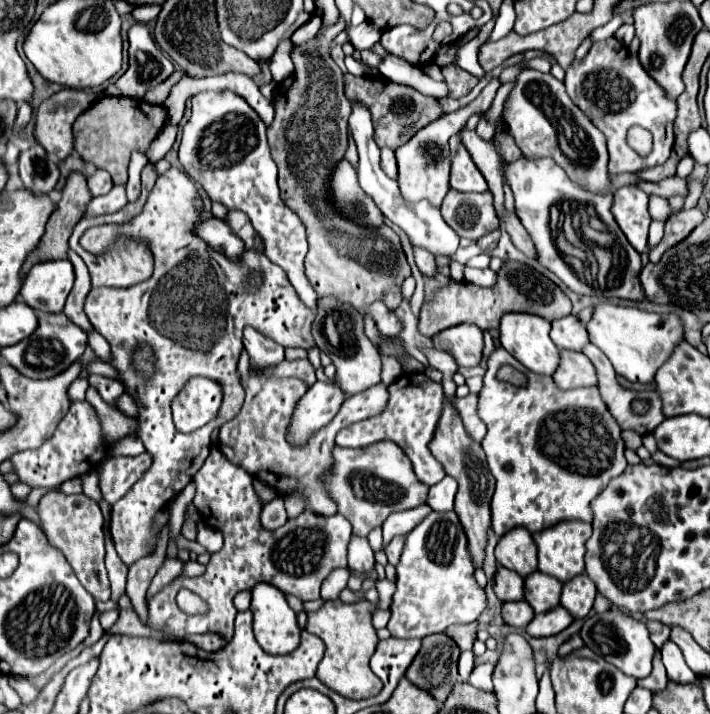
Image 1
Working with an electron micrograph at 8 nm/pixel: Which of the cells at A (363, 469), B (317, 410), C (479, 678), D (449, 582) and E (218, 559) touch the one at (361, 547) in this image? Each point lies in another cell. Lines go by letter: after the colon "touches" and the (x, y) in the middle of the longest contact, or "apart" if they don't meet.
A: touches (359, 536)
B: apart
C: apart
D: apart
E: touches (347, 550)

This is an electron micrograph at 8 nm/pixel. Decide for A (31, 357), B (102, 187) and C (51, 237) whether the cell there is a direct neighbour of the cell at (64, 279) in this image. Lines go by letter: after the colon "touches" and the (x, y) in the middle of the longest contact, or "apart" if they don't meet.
A: touches (51, 311)
B: apart
C: touches (44, 261)

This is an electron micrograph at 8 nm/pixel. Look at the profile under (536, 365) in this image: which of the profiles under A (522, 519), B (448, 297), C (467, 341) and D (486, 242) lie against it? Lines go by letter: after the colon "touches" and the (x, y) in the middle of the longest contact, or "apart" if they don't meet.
A: touches (513, 356)
B: touches (523, 312)
C: apart
D: apart

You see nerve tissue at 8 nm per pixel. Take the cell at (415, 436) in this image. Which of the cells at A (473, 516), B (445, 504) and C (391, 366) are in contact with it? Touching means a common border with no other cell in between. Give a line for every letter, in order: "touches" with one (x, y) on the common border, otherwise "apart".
A: touches (434, 436)
B: touches (438, 481)
C: touches (395, 379)

